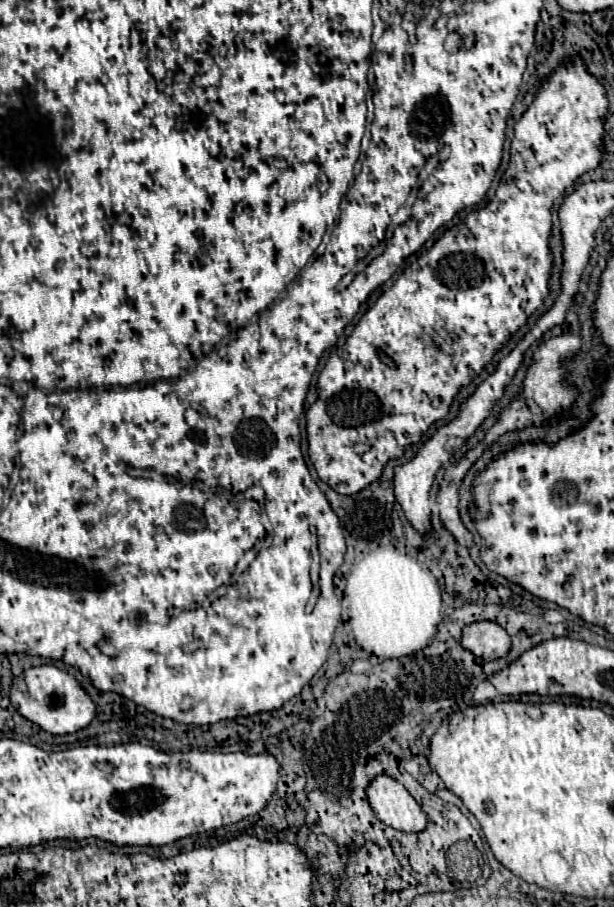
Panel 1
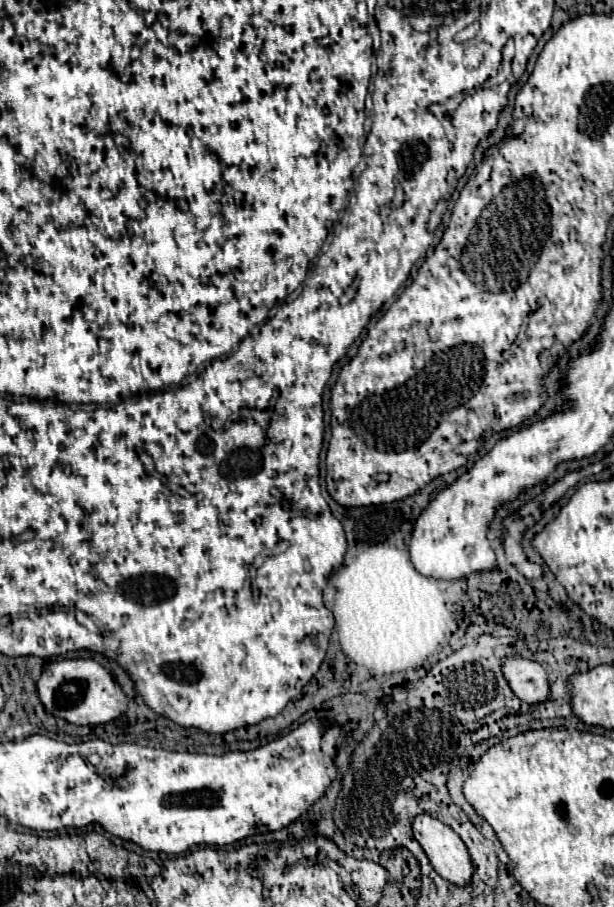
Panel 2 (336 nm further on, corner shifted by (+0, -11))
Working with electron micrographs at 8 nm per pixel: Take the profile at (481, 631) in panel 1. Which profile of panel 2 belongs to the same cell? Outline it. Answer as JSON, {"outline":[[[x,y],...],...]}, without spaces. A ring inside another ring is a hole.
{"outline":[[[511,657],[503,665],[503,675],[509,681],[513,693],[521,701],[529,705],[539,705],[549,701],[551,691],[549,691],[547,671],[539,663],[521,657]]]}

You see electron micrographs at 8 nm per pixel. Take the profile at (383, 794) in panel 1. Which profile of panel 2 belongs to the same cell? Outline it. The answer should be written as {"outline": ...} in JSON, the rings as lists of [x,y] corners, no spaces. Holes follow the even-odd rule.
{"outline":[[[417,815],[413,835],[425,849],[433,869],[453,885],[467,887],[473,877],[473,863],[461,837],[431,815]]]}

